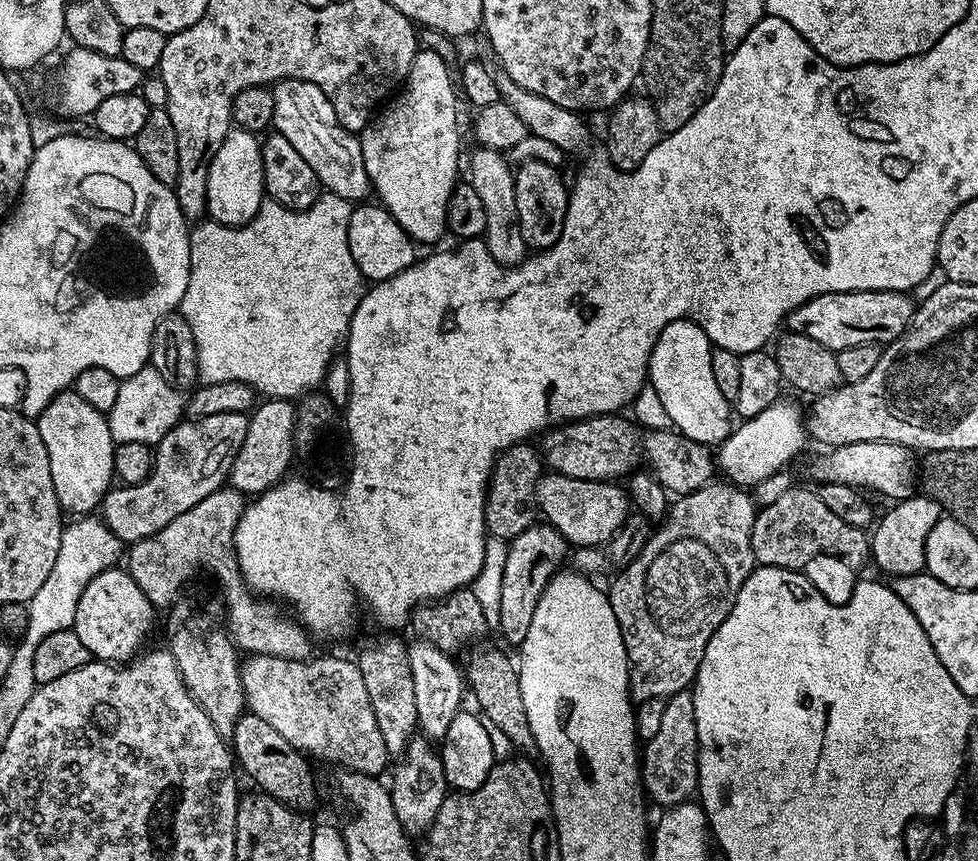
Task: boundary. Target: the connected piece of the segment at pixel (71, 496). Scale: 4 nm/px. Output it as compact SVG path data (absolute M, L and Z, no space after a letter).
M75 390L60 392L42 410L42 414L35 417L38 434L42 434L42 442L46 442L46 454L50 454L50 478L54 478L54 494L58 498L61 509L65 513L73 512L76 518L83 517L101 507L106 495L114 484L114 454L117 443L112 438L112 431L108 425L108 417L103 412L94 410L90 402L78 398Z

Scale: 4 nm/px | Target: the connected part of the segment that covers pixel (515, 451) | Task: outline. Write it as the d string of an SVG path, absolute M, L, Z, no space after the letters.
M528 442L511 444L496 457L488 478L488 493L484 496L484 527L488 536L510 541L537 523L536 487L546 465L541 453L530 445Z

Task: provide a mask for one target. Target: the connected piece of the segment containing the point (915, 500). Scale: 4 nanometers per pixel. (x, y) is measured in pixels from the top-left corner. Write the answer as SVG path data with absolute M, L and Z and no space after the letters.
M915 494L908 500L901 500L893 503L893 507L885 514L879 517L878 523L875 525L874 531L870 536L870 556L876 564L884 572L889 572L889 577L897 576L913 576L919 572L925 571L924 563L926 562L926 538L930 538L930 530L934 530L934 526L942 518L942 509L938 501L932 500L925 494Z

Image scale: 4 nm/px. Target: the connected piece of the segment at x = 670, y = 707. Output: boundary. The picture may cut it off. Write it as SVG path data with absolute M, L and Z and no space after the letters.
M685 690L664 700L660 727L654 738L643 745L640 778L647 799L660 804L661 809L689 803L697 795L700 783L697 754L698 726L694 718L694 698L691 691Z

